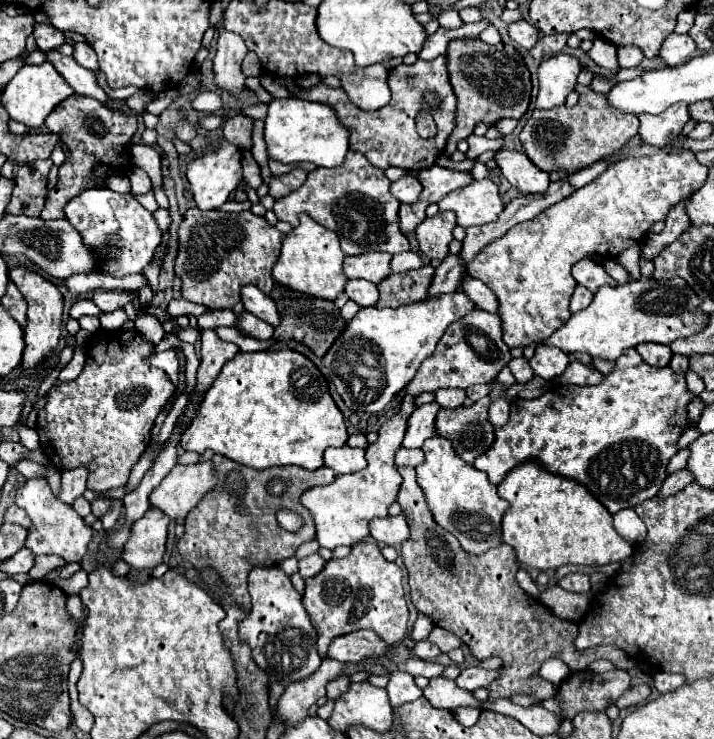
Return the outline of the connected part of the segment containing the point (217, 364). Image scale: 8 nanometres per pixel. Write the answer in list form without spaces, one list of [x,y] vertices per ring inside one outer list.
[[[203,330],[201,332],[201,364],[199,364],[195,388],[191,394],[203,396],[209,390],[209,386],[213,384],[213,380],[217,378],[223,364],[227,360],[235,358],[237,352],[239,352],[239,348],[235,344],[219,340],[213,330]]]

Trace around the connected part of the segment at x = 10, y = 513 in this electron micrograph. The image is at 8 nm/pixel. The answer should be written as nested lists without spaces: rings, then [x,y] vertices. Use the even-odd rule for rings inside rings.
[[[15,504],[7,508],[7,512],[5,512],[5,522],[19,524],[19,526],[23,526],[23,528],[27,528],[27,530],[33,526],[33,524],[31,524],[31,520],[27,518],[27,514],[23,514],[23,510],[19,510]]]

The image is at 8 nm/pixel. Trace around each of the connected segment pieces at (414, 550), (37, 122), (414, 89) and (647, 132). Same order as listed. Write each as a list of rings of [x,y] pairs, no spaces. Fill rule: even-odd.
[[[415,470],[399,472],[403,476],[403,484],[397,502],[401,504],[411,528],[411,538],[403,542],[401,556],[409,572],[413,606],[417,612],[429,616],[435,626],[459,636],[477,660],[487,660],[493,656],[503,660],[499,678],[487,686],[487,702],[511,698],[515,694],[531,696],[537,704],[555,698],[557,688],[539,676],[539,668],[547,658],[559,658],[571,670],[587,670],[591,662],[601,658],[623,670],[633,670],[637,666],[637,662],[617,646],[597,646],[595,650],[577,652],[571,646],[571,640],[575,640],[577,634],[577,624],[557,618],[537,598],[525,594],[517,584],[515,574],[519,570],[519,562],[515,560],[511,546],[501,544],[479,556],[467,554],[453,534],[447,534],[447,530],[441,530],[441,526],[435,524],[421,486],[417,484]]]
[[[43,62],[39,66],[23,66],[15,78],[5,86],[5,90],[1,92],[3,96],[3,108],[9,114],[11,120],[17,120],[29,128],[39,128],[45,118],[53,112],[53,108],[63,102],[65,98],[69,98],[73,94],[71,86],[67,86],[67,82],[63,82],[63,76],[53,68],[51,62]]]
[[[439,56],[431,62],[417,60],[411,66],[399,64],[389,74],[389,88],[391,88],[391,94],[393,94],[391,102],[387,106],[375,110],[375,112],[363,112],[359,108],[353,108],[353,106],[345,108],[345,90],[343,88],[329,88],[325,84],[317,84],[311,90],[301,88],[301,94],[297,94],[297,96],[331,106],[335,110],[339,122],[343,126],[347,124],[347,128],[349,128],[349,148],[363,154],[373,166],[377,166],[381,170],[397,166],[397,168],[403,168],[407,172],[419,172],[419,170],[435,166],[439,156],[443,154],[447,136],[455,128],[455,94],[453,94],[451,84],[449,84],[445,56]],[[427,92],[437,94],[439,104],[435,108],[429,108],[425,104]],[[421,110],[431,110],[435,114],[435,120],[437,120],[437,126],[439,126],[439,132],[437,132],[435,138],[425,140],[417,134],[415,118]]]
[[[679,102],[661,114],[639,114],[637,118],[641,122],[639,136],[643,138],[643,142],[651,146],[663,146],[667,144],[667,138],[671,134],[679,134],[687,124],[689,104]]]

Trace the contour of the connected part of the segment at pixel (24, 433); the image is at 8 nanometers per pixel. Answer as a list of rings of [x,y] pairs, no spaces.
[[[20,425],[17,430],[20,435],[20,443],[27,449],[36,450],[41,447],[40,439],[36,430],[26,427],[25,425]]]

